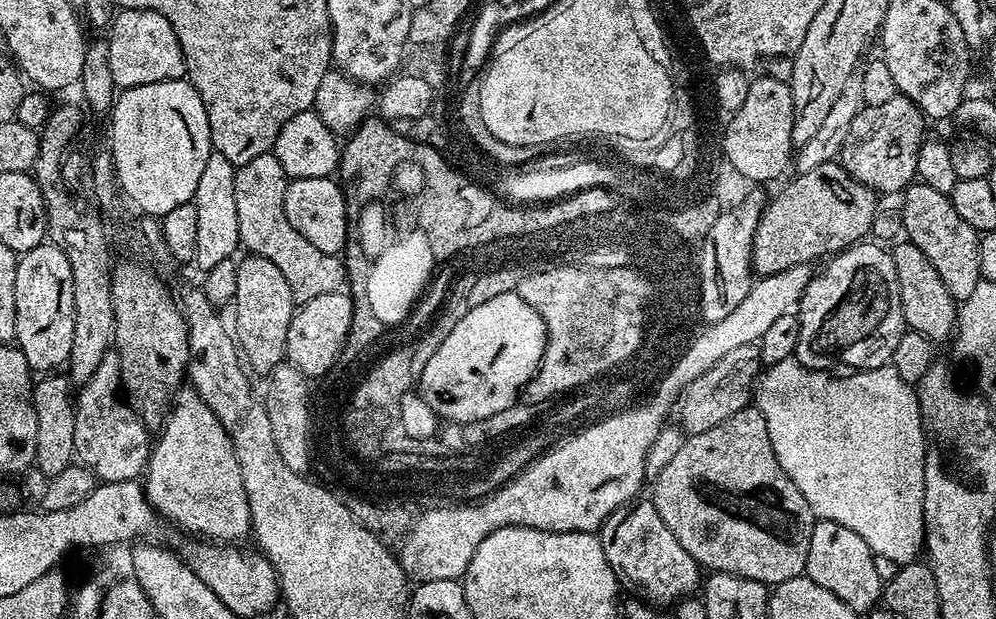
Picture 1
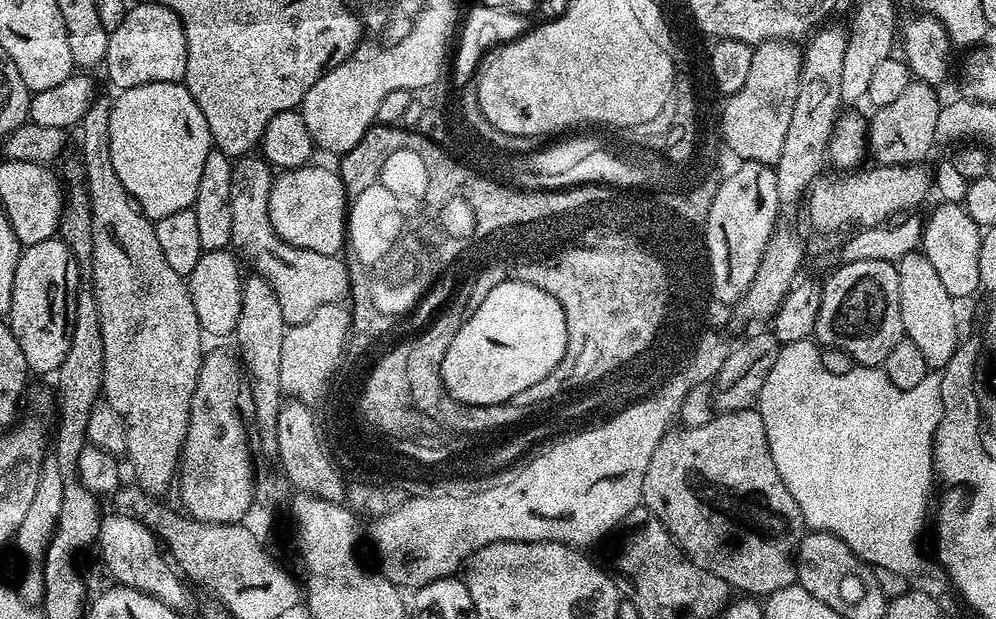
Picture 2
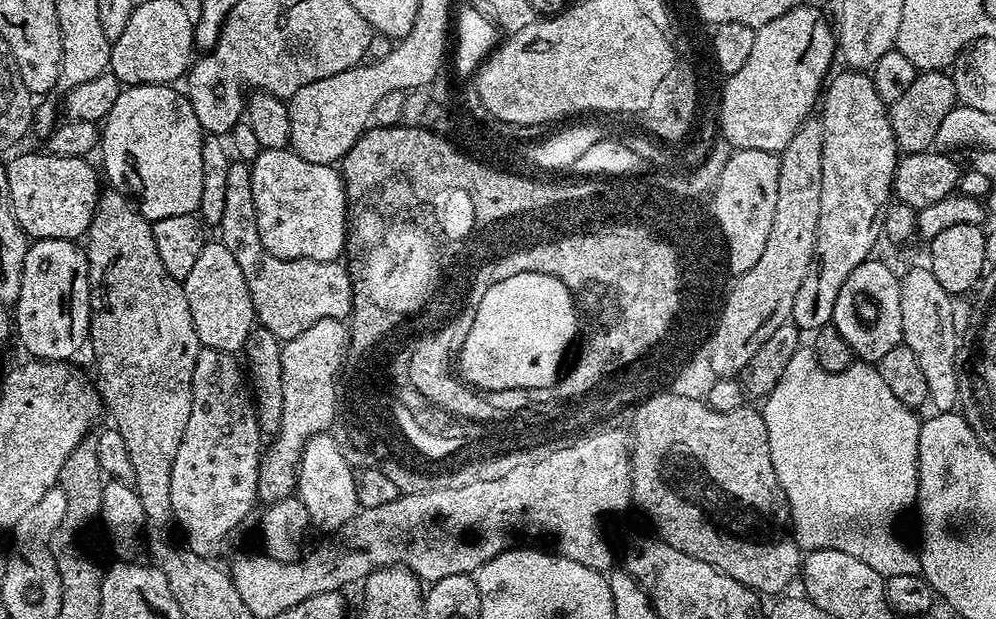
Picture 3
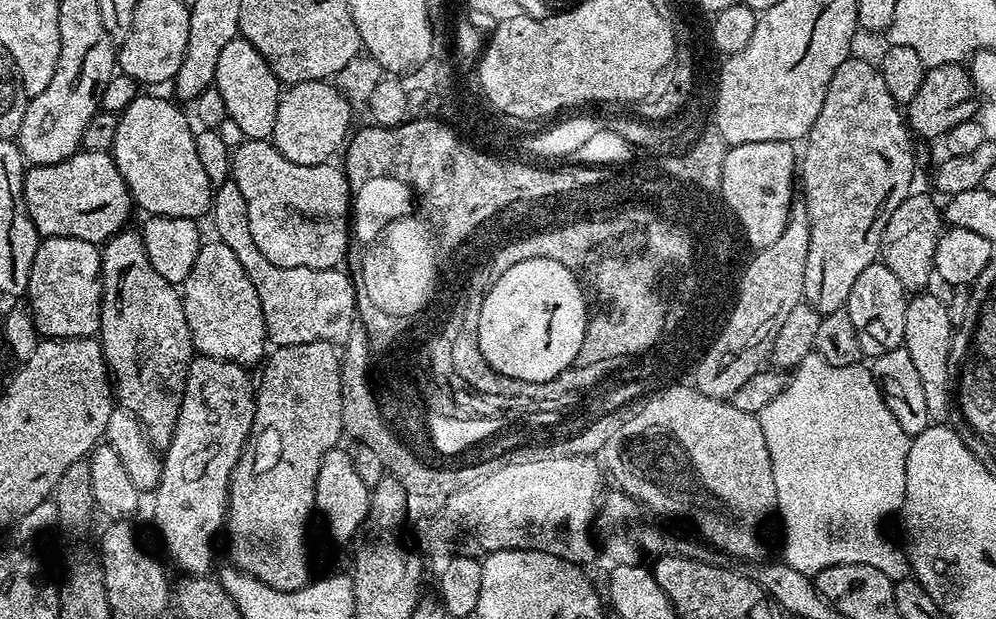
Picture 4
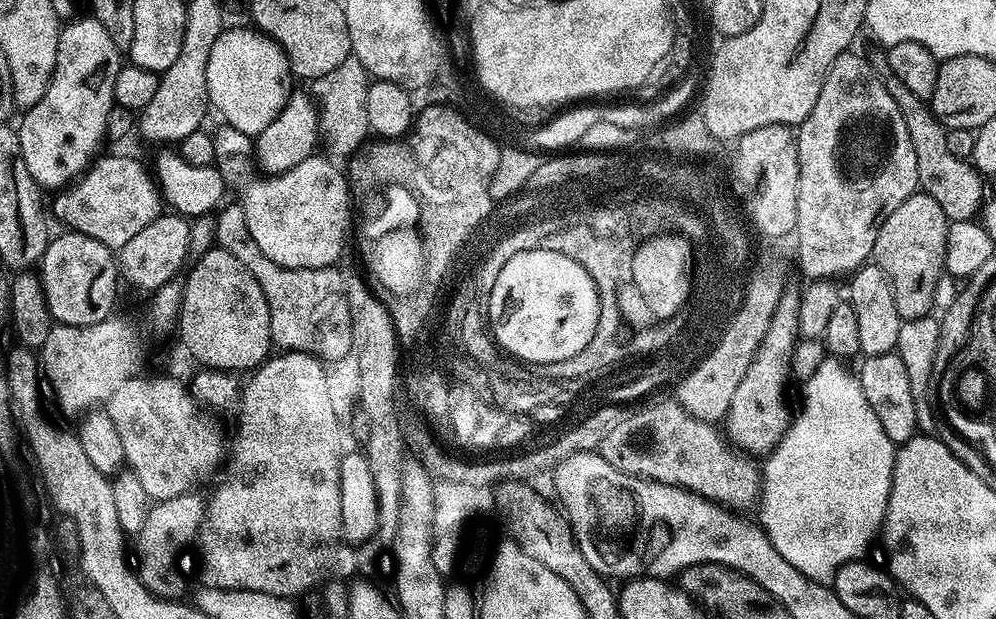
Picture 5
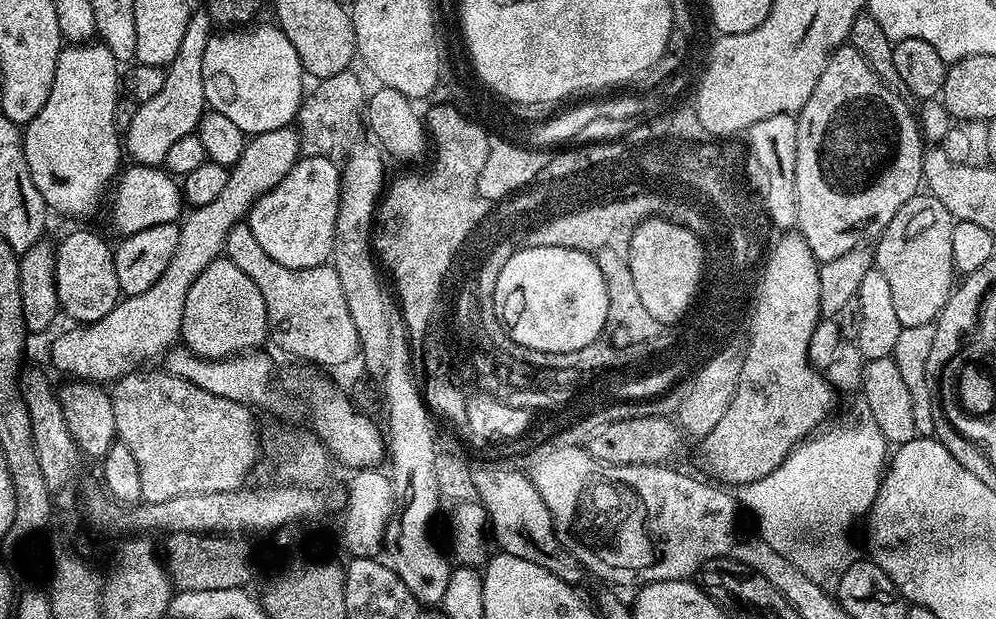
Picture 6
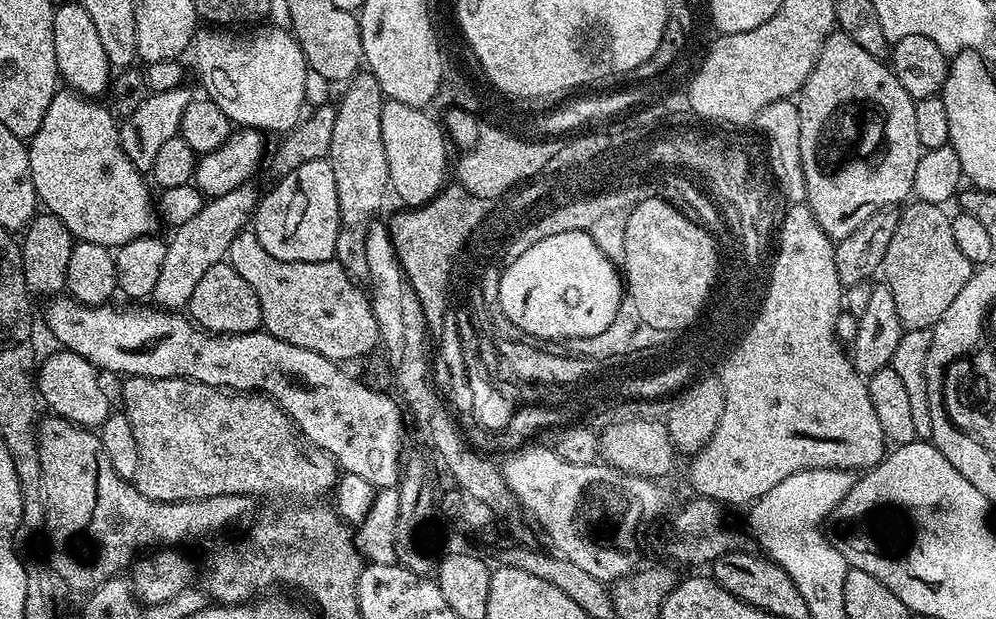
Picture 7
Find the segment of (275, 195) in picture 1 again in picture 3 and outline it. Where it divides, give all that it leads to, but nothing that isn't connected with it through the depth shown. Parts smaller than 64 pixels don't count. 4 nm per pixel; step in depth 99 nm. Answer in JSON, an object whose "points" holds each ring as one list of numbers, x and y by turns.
{"points":[[229,163,226,170,226,207,218,225,218,240,234,254,245,274,259,327,274,334,281,342,298,338,314,322,324,318,347,321,352,315,352,282,343,263,327,260,287,260,278,258,262,246,258,238,258,214,254,210,252,170,247,163]]}

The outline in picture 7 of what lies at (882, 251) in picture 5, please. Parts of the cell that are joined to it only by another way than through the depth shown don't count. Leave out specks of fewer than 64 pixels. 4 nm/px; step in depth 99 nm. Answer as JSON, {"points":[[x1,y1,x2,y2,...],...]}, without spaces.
{"points":[[911,201,901,212,881,273,894,297,894,306,905,331,931,328,966,286,974,266,954,243,952,219,941,205]]}

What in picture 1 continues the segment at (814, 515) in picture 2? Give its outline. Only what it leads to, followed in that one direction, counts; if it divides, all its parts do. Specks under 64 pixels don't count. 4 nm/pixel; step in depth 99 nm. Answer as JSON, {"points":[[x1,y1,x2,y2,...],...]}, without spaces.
{"points":[[789,358,763,369,758,380,758,387,754,392,754,404,760,409,762,418,766,418,770,446,774,446,774,454,778,458,782,470,786,470,790,482,794,482,794,486,798,486,798,490,802,490,802,498,806,498,806,502,810,502,810,510,814,510,814,514,819,519,838,522,842,526,854,530,854,534,858,534,858,538,862,538,862,542,866,542,866,546,870,546,873,556,881,555,890,558,898,565,913,563,919,557,916,556,919,552,921,555,924,548,926,429,924,419,920,417,920,402,917,393,914,391,913,385,906,383,898,374,898,370,894,370,891,366,865,368,857,370,854,378,834,378,827,371,804,368,795,358]]}

